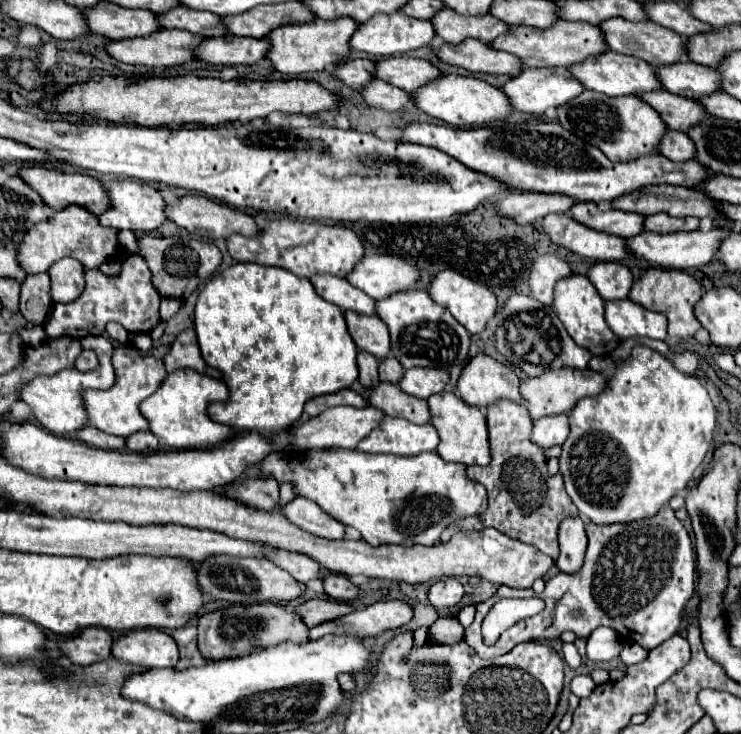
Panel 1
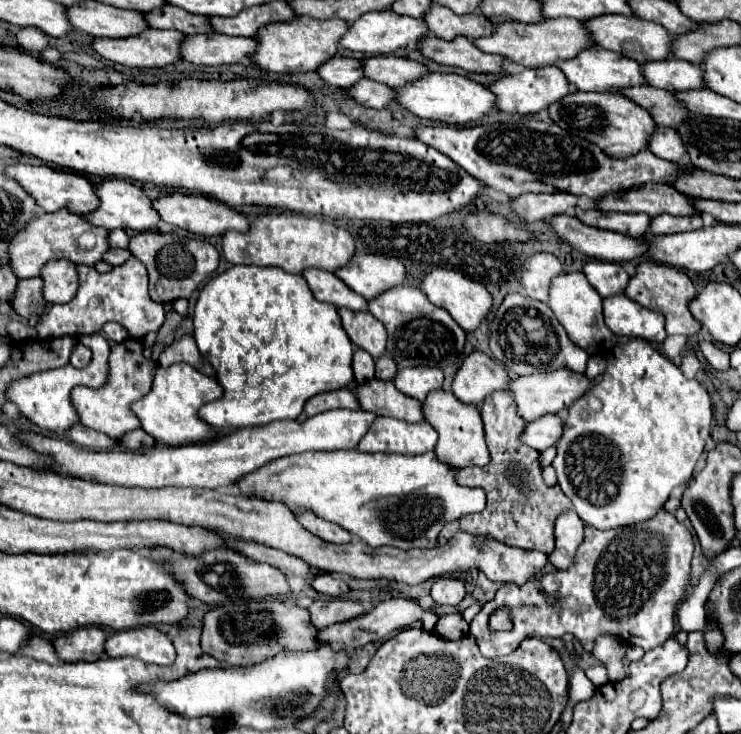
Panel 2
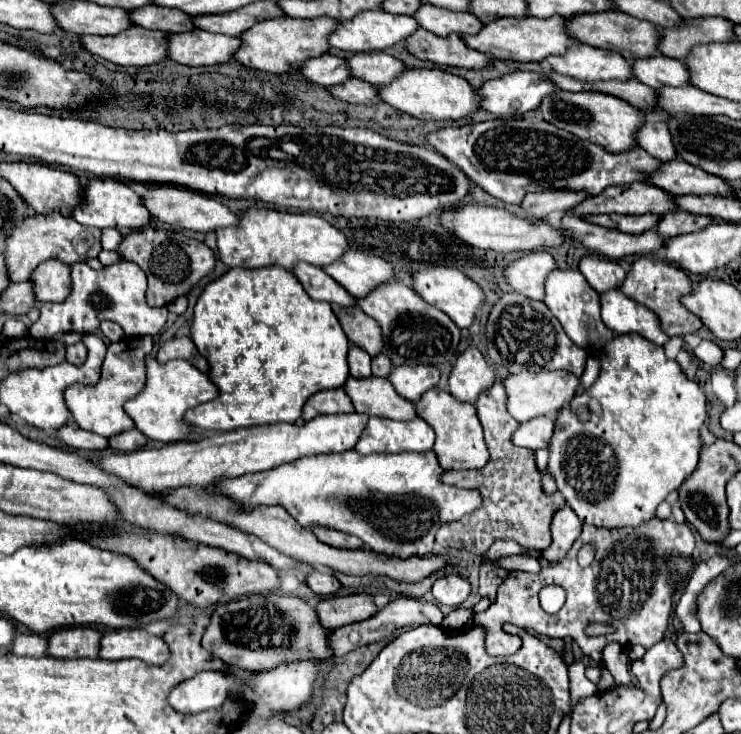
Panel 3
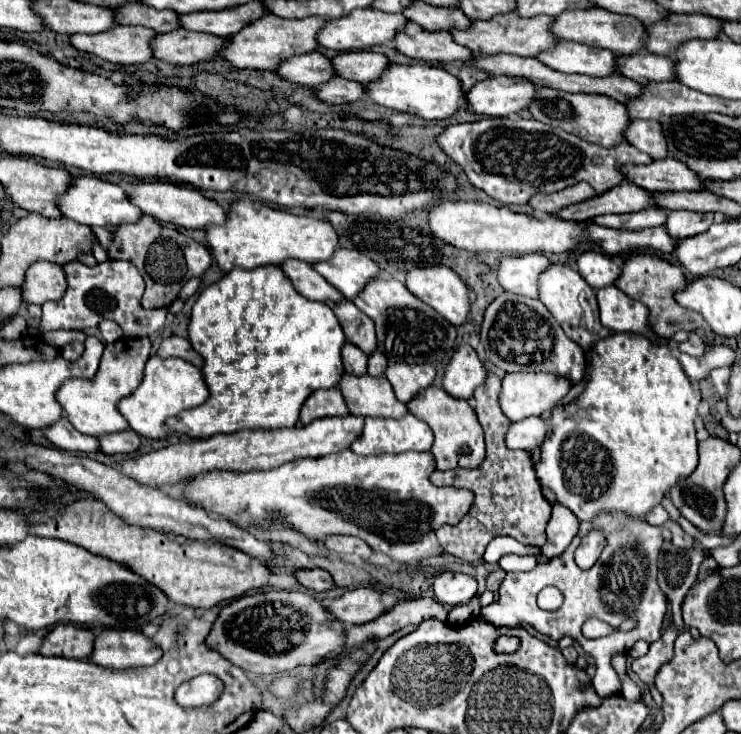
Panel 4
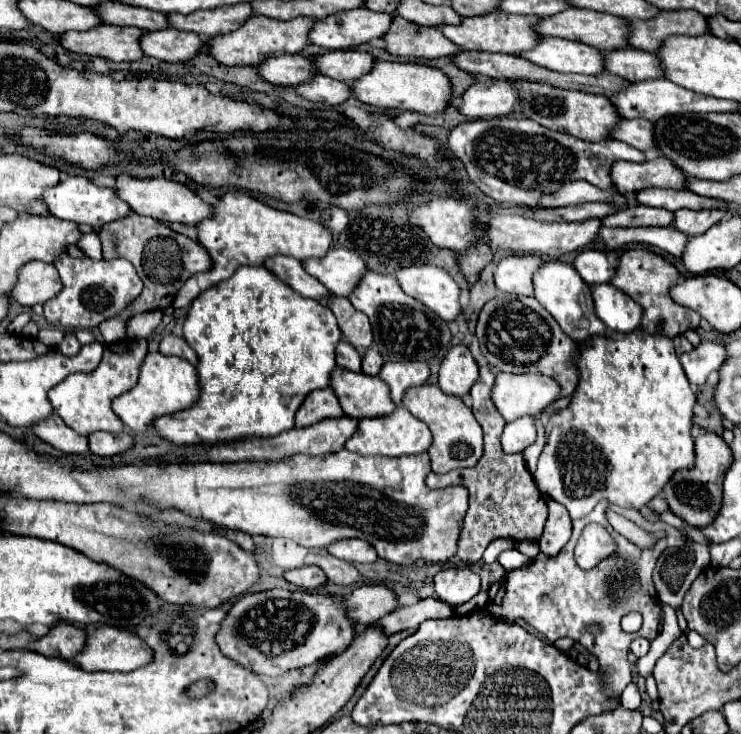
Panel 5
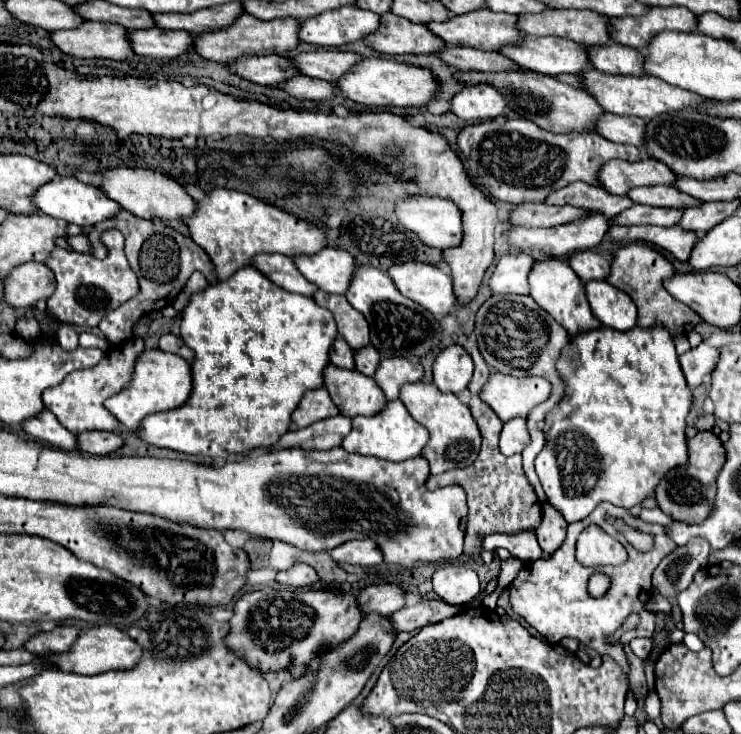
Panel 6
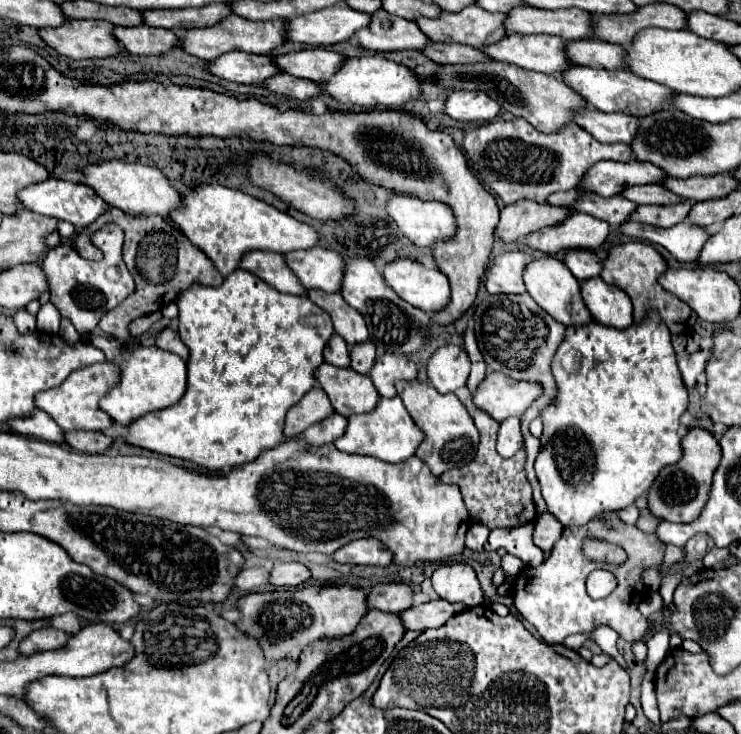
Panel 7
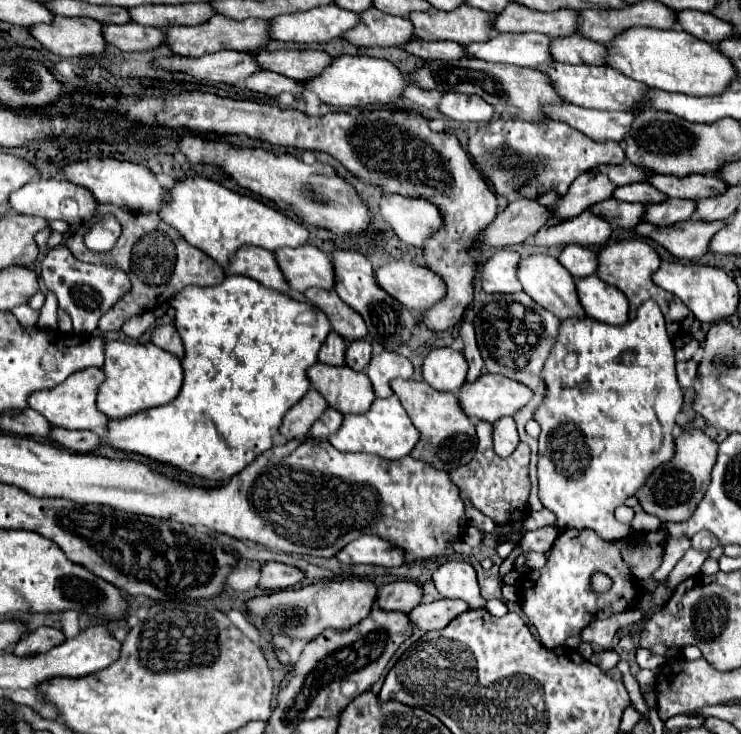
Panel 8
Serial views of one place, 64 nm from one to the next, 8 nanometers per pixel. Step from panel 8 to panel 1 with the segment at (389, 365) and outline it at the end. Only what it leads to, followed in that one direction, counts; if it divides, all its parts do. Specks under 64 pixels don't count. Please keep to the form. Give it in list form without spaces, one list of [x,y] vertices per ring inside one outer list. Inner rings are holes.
[[[410,368],[404,372],[400,380],[400,388],[406,394],[412,394],[416,398],[428,398],[432,394],[438,394],[444,390],[448,382],[448,372],[438,368]]]

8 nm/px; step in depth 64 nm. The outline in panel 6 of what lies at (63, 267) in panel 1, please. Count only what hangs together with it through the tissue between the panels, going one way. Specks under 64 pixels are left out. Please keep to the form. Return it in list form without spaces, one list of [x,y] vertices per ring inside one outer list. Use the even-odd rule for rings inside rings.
[[[26,262],[16,266],[4,278],[4,302],[14,308],[30,308],[38,300],[52,296],[54,292],[52,272],[42,262]]]

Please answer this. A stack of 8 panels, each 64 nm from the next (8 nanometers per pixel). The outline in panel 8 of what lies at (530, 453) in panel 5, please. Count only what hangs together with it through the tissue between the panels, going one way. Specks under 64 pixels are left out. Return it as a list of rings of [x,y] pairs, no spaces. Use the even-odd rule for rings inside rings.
[[[516,292],[516,294],[490,294],[486,296],[486,302],[474,302],[472,306],[474,312],[474,326],[476,326],[476,338],[478,338],[478,348],[484,358],[484,366],[492,374],[502,374],[510,380],[526,384],[534,396],[532,402],[520,408],[512,418],[516,422],[520,440],[530,446],[530,498],[528,498],[528,510],[536,512],[542,508],[542,502],[538,500],[538,480],[536,480],[536,460],[538,460],[538,440],[526,434],[524,424],[532,418],[532,412],[540,400],[544,400],[544,384],[540,380],[540,372],[544,366],[544,360],[548,358],[548,352],[552,348],[552,340],[556,340],[556,332],[560,326],[560,320],[536,304],[526,292]]]

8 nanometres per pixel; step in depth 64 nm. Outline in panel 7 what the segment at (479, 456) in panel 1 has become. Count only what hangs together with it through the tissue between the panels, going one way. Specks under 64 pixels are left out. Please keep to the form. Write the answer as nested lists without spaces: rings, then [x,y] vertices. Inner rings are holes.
[[[416,380],[396,382],[396,392],[402,398],[414,424],[424,432],[424,440],[416,448],[414,456],[424,460],[436,476],[444,474],[450,468],[470,464],[474,460],[478,448],[478,430],[466,406],[454,394],[440,394],[430,384],[422,384]]]

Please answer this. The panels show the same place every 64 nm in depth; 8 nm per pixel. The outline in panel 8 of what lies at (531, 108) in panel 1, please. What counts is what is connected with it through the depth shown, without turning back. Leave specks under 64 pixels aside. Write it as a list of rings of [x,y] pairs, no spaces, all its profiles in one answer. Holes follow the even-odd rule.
[[[446,92],[438,102],[438,112],[456,122],[488,122],[494,114],[494,108],[478,96]]]

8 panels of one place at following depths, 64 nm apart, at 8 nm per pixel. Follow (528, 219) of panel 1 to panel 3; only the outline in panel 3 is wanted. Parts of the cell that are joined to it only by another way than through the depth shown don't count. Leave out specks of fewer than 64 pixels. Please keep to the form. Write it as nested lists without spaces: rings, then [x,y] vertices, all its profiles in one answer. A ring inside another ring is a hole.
[[[556,190],[556,192],[542,192],[542,194],[528,194],[522,202],[522,208],[530,218],[542,220],[550,212],[568,212],[576,204],[580,204],[588,192],[570,192],[570,190]]]

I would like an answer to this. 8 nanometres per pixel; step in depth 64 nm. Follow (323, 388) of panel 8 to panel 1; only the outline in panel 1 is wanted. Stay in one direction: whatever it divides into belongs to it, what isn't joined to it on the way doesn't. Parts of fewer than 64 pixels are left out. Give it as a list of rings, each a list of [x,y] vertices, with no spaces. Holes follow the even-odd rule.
[[[380,382],[378,386],[374,386],[370,390],[368,404],[372,404],[374,408],[382,410],[388,416],[404,418],[414,424],[430,422],[428,402],[416,400],[416,396],[408,396],[406,392],[400,392],[400,388],[390,382]]]

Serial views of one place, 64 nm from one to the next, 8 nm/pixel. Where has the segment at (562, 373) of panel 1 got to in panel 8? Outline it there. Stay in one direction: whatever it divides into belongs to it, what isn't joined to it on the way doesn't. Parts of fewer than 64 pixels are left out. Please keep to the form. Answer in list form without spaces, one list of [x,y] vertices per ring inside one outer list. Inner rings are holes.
[[[484,372],[476,382],[464,382],[460,388],[458,404],[472,420],[496,422],[502,416],[512,416],[518,408],[528,404],[532,390],[524,384]]]

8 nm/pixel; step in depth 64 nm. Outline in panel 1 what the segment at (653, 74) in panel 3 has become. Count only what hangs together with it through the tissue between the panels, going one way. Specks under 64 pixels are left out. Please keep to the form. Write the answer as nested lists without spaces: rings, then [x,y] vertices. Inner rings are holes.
[[[690,60],[656,66],[656,78],[660,80],[662,88],[686,98],[700,98],[706,92],[720,90],[718,72],[714,72],[710,66],[700,66]]]

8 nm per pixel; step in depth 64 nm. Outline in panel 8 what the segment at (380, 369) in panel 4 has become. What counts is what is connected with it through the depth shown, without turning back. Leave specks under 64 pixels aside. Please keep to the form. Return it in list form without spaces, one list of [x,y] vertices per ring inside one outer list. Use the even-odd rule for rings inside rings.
[[[354,340],[350,342],[350,346],[346,348],[346,366],[354,368],[354,370],[364,370],[368,366],[368,360],[372,356],[372,346],[368,340]]]

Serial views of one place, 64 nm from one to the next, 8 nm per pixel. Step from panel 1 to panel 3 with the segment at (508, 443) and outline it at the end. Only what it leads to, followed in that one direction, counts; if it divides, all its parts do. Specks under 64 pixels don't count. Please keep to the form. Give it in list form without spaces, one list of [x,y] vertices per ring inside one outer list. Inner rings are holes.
[[[496,380],[486,392],[476,400],[476,410],[480,424],[484,428],[486,446],[490,460],[480,470],[446,470],[440,480],[458,488],[474,488],[482,496],[482,506],[458,522],[448,522],[438,530],[438,544],[442,548],[466,550],[474,556],[484,556],[490,544],[498,538],[514,540],[524,548],[544,550],[552,542],[550,520],[558,508],[564,506],[564,498],[556,492],[548,496],[540,484],[540,472],[534,462],[534,452],[528,448],[516,448],[512,444],[512,432],[516,430],[516,420],[508,416],[504,386]]]

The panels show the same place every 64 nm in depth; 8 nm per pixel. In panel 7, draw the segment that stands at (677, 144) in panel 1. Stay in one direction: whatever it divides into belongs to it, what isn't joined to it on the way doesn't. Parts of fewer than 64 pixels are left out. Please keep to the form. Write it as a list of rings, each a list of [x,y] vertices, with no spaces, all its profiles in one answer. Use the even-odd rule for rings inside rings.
[[[590,108],[574,110],[574,124],[592,134],[600,142],[622,142],[628,144],[632,140],[632,132],[636,132],[636,116],[622,112],[600,112]]]

